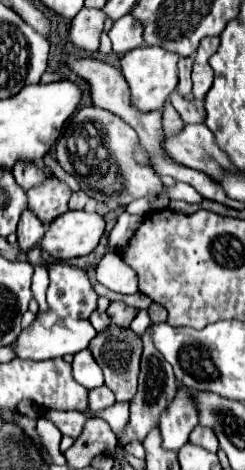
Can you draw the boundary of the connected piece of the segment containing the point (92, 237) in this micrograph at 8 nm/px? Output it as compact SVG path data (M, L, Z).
M68 211L48 225L38 245L52 259L68 261L94 251L102 233L104 219L98 213Z

